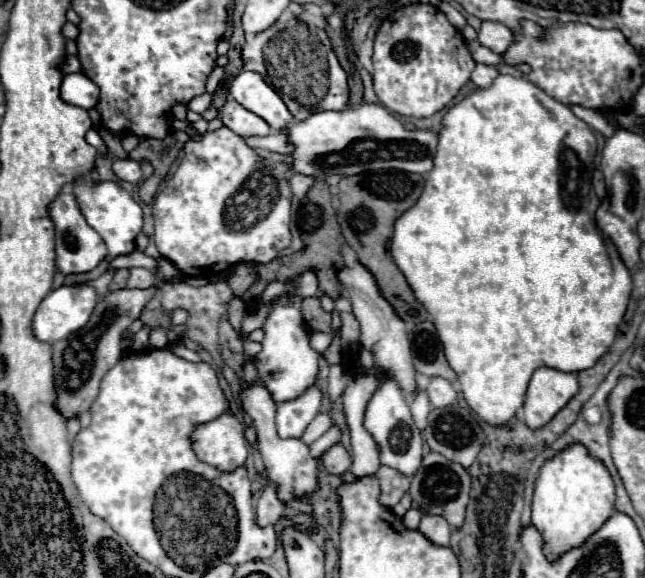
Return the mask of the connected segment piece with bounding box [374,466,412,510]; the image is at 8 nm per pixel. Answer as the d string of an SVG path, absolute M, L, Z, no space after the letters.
M380 466L374 476L380 482L380 504L392 510L400 502L400 498L408 492L412 480L388 466Z

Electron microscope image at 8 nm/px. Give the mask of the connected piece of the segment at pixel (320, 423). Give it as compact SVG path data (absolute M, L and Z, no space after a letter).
M320 412L320 414L312 420L312 424L306 428L306 432L304 432L302 440L304 440L306 444L312 444L314 440L318 440L318 438L320 438L328 428L330 428L330 424L332 424L330 416L328 416L328 414L324 414L324 412Z

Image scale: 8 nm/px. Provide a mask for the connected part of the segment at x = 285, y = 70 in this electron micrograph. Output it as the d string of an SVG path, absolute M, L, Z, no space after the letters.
M298 24L294 32L266 30L248 38L242 48L242 58L244 70L260 72L262 78L282 96L296 120L304 120L322 110L340 112L348 108L348 80L344 70L340 70L340 78L330 78L326 48L314 34L308 32L308 28L304 28L304 24Z

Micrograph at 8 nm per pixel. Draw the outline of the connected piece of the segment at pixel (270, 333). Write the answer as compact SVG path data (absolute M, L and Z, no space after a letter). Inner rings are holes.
M300 276L286 280L286 282L270 282L260 300L262 304L268 306L268 316L262 324L264 330L264 340L262 340L262 350L256 356L256 372L260 382L266 386L266 390L272 394L274 402L288 402L296 400L308 386L316 384L318 376L318 358L320 354L310 346L310 330L308 324L302 316L302 296L296 294ZM278 298L286 298L288 304L276 302Z

